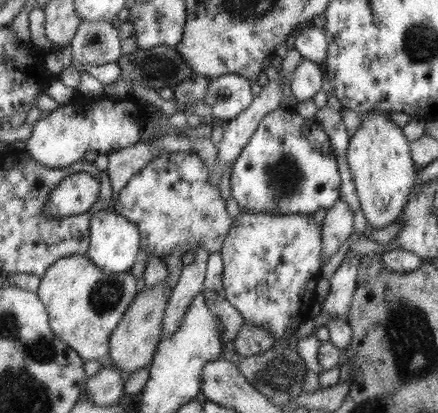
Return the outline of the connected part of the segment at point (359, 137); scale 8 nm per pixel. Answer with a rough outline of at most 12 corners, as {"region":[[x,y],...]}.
{"region":[[371,109],[346,159],[374,231],[411,199],[411,142]]}

